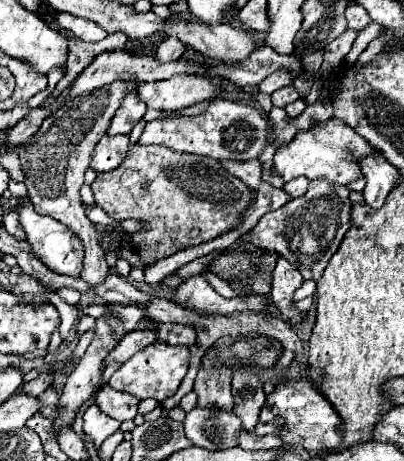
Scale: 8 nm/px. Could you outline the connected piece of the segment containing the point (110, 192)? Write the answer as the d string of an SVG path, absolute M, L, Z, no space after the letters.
M132 144L124 162L118 168L98 174L92 184L92 192L94 202L110 218L114 220L130 218L144 222L144 228L130 236L134 248L138 248L138 256L144 266L168 258L180 252L182 248L198 246L202 242L208 242L216 236L234 230L242 222L246 208L252 204L252 190L242 180L226 172L218 160L196 154L178 154L166 146L142 146L142 144Z

